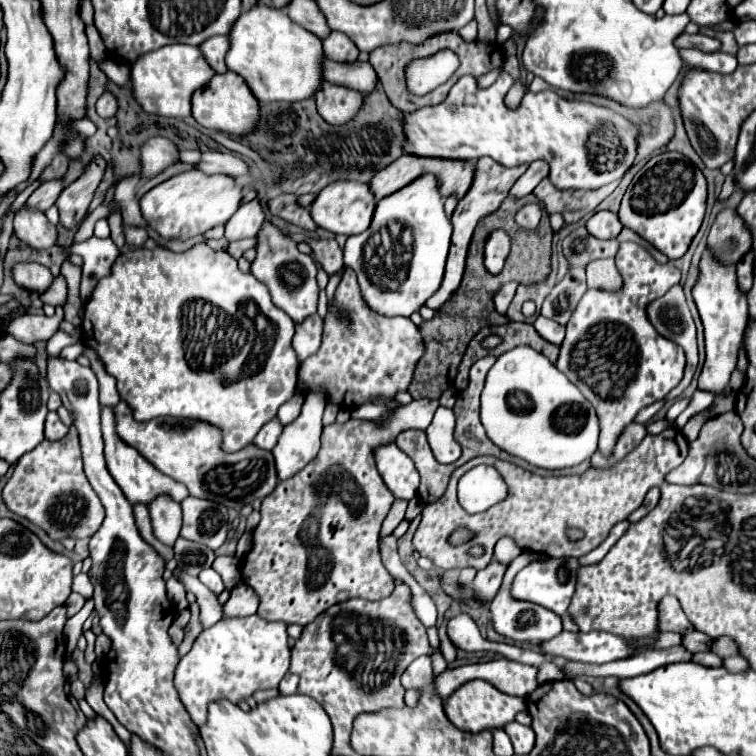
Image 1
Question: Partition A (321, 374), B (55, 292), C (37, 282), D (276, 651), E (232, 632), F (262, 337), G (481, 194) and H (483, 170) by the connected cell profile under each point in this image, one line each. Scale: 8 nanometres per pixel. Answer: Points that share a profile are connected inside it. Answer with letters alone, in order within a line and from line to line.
A
B
C
D E
F
G H

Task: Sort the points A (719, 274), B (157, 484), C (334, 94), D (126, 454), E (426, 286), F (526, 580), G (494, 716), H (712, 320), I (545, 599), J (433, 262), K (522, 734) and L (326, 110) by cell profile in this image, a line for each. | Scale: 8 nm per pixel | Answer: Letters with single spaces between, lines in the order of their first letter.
A H
B D
C L
E J
F I
G
K

